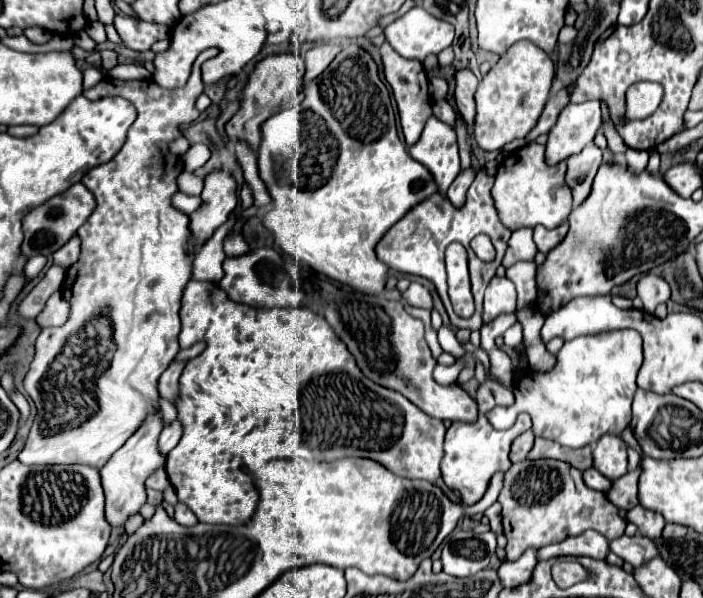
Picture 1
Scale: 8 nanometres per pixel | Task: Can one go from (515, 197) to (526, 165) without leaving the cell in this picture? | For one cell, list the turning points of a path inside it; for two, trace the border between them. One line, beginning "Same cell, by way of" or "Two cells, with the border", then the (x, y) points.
Same cell, by way of (523, 180)

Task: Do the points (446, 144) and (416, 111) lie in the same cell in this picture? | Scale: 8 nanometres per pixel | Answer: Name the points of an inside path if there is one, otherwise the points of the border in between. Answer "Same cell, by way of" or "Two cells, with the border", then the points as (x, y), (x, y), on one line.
Two cells, with the border (407, 147), (413, 146), (420, 140), (427, 119), (433, 116)

